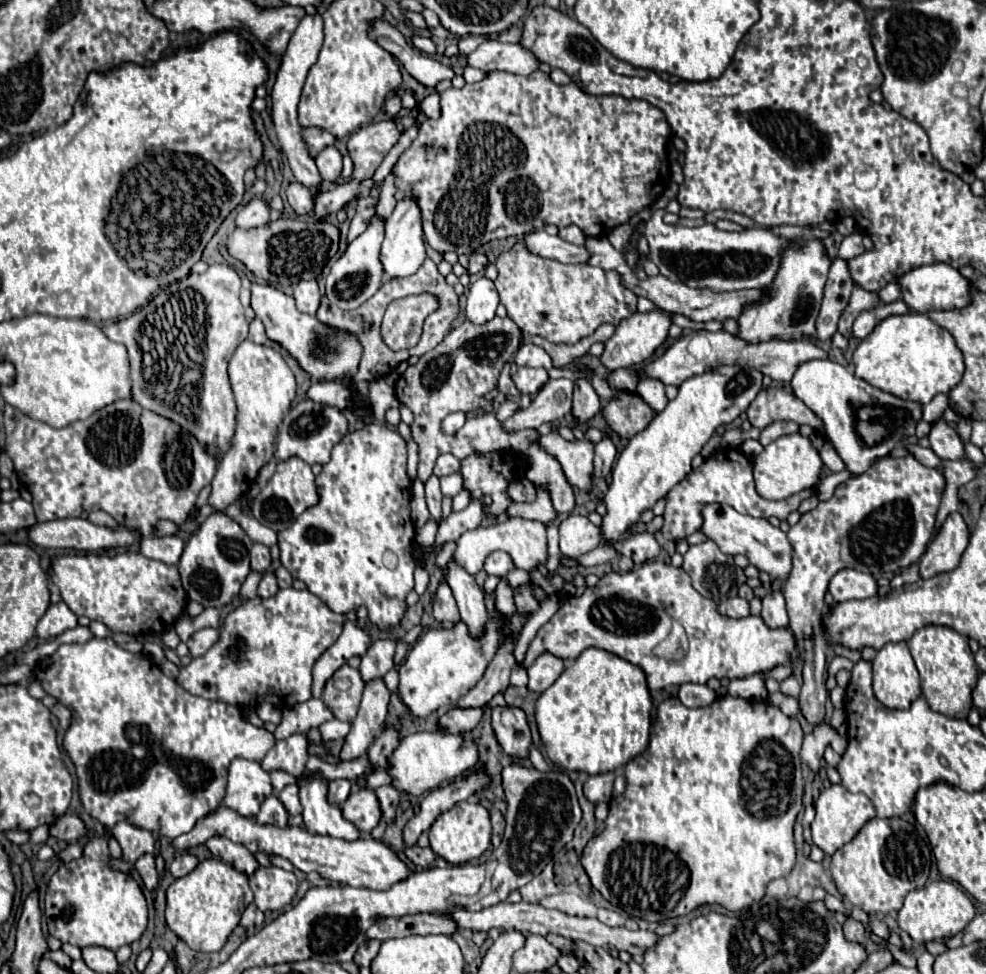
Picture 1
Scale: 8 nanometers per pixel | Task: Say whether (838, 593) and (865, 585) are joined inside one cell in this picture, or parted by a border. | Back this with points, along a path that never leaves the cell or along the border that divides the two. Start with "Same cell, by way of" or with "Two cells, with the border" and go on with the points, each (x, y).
Same cell, by way of (840, 597), (855, 582)

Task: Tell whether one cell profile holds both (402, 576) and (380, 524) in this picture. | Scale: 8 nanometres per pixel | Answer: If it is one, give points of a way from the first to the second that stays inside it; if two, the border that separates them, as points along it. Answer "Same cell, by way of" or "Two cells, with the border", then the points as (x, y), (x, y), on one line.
Same cell, by way of (405, 573)

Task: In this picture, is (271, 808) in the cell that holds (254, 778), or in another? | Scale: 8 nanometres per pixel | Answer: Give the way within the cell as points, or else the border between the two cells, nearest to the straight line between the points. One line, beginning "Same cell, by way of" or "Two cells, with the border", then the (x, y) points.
Two cells, with the border (255, 818), (256, 815), (258, 815), (258, 813), (260, 812), (261, 804), (270, 795), (275, 794)

